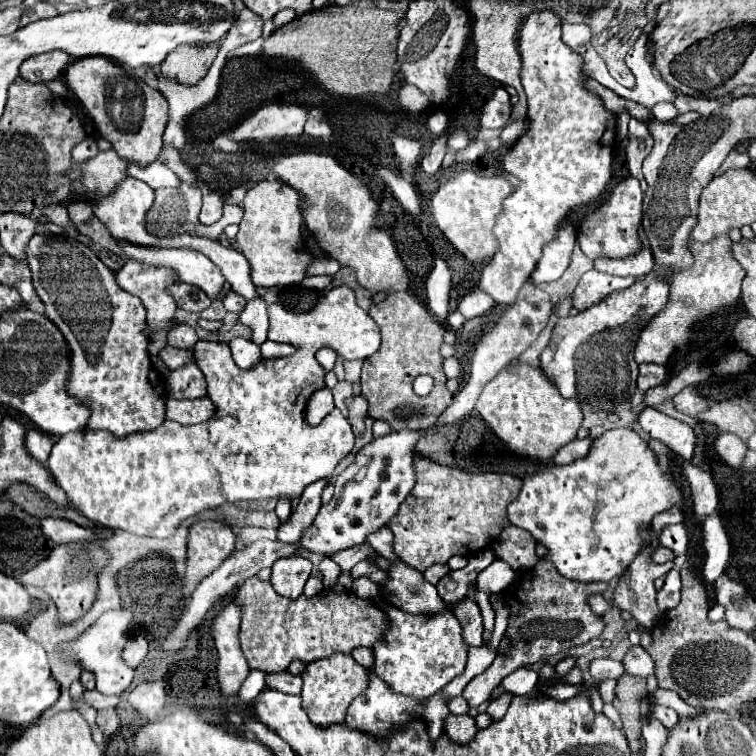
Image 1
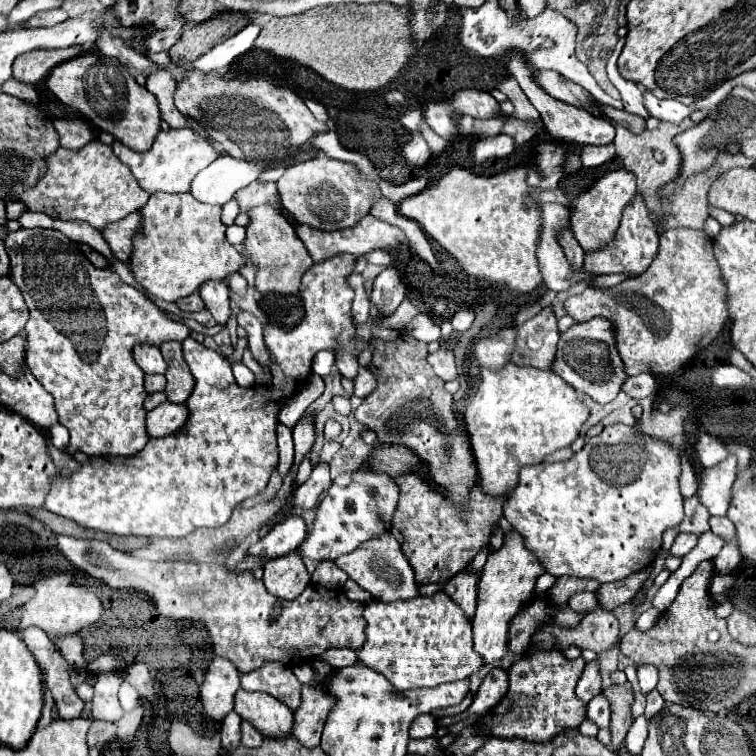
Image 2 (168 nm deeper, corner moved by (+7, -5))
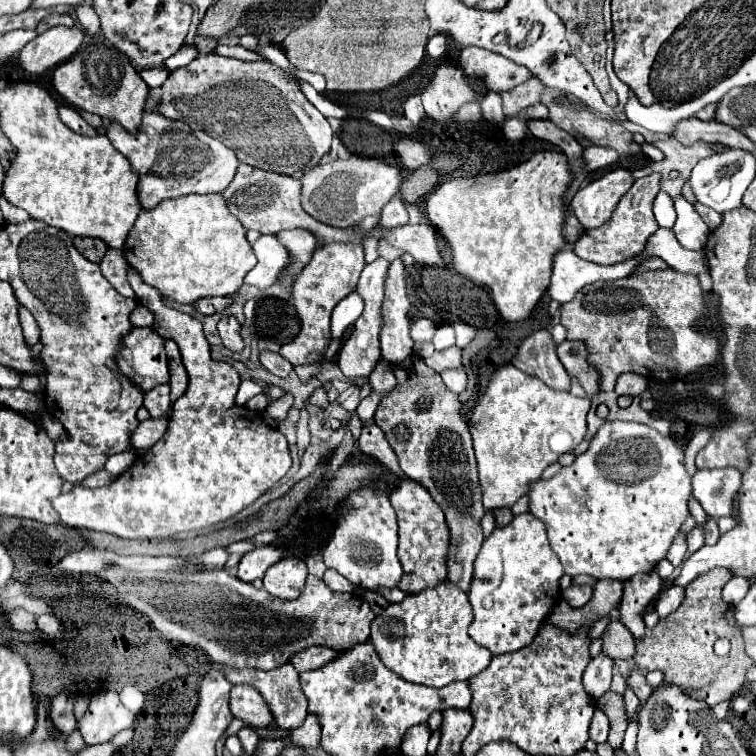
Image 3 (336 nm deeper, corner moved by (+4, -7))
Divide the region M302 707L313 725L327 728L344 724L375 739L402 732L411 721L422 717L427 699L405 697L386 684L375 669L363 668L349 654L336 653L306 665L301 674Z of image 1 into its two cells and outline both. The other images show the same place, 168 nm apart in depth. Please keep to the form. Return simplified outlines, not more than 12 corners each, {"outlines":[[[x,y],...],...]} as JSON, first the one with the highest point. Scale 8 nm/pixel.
{"outlines":[[[342,653],[309,662],[300,697],[310,722],[344,724],[369,684]],[[368,668],[369,684],[344,725],[375,739],[422,717],[427,699],[405,697]]]}

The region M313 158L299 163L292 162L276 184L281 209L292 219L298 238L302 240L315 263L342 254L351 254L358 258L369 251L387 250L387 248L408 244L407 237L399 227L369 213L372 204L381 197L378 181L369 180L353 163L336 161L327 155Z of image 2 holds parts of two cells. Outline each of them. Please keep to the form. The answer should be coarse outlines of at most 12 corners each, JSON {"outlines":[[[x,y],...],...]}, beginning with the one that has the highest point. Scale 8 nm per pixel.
{"outlines":[[[327,155],[292,162],[276,181],[294,225],[356,225],[378,181]],[[369,212],[356,225],[327,232],[297,224],[320,263],[342,254],[408,244],[399,227]]]}

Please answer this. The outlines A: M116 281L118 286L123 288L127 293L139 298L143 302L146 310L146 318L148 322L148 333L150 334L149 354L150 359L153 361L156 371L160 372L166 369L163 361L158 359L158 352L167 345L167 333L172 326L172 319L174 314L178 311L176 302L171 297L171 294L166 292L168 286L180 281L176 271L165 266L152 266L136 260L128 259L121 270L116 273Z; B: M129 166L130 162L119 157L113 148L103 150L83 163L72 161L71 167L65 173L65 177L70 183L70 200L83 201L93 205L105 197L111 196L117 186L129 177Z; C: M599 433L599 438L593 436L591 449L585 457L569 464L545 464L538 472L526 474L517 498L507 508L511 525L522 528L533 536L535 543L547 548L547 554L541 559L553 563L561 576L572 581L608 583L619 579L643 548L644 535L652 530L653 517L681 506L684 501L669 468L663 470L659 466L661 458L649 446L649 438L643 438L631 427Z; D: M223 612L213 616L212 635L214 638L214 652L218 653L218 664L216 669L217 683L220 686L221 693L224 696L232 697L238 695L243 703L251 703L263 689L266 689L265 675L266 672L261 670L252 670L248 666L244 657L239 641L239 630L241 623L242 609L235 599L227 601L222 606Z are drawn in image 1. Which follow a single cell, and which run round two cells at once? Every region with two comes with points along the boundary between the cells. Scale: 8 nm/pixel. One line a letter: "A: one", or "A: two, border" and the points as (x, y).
A: one
B: one
C: one
D: two, border (251, 669), (240, 685), (238, 694)

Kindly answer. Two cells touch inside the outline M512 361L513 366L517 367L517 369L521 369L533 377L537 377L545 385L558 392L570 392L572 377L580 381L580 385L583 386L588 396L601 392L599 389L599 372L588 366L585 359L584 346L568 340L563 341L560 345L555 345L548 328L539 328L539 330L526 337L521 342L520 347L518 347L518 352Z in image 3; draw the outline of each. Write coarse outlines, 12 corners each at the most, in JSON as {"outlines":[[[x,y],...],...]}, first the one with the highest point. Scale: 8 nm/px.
{"outlines":[[[548,328],[518,347],[513,366],[558,392],[572,376],[559,362]],[[556,345],[559,362],[588,396],[601,392],[599,372],[588,366],[584,346]]]}

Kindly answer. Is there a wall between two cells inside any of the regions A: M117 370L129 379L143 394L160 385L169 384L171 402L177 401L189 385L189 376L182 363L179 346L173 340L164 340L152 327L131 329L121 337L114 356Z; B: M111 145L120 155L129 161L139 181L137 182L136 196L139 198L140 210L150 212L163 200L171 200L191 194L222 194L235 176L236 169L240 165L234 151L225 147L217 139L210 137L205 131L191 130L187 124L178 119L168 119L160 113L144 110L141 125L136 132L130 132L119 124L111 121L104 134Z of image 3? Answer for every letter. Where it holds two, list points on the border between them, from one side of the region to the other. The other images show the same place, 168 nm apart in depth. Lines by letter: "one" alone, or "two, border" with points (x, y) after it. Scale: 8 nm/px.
A: two, border (164, 340), (163, 348), (169, 372), (168, 383)
B: one

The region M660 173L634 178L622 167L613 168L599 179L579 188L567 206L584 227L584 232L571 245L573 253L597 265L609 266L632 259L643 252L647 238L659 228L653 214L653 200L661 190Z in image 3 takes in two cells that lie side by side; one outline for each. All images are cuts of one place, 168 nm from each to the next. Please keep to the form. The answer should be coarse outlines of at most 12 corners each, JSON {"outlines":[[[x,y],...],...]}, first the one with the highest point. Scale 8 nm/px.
{"outlines":[[[613,168],[567,206],[584,230],[610,219],[635,181]],[[660,173],[635,178],[610,219],[571,245],[602,266],[640,255],[659,228]]]}

